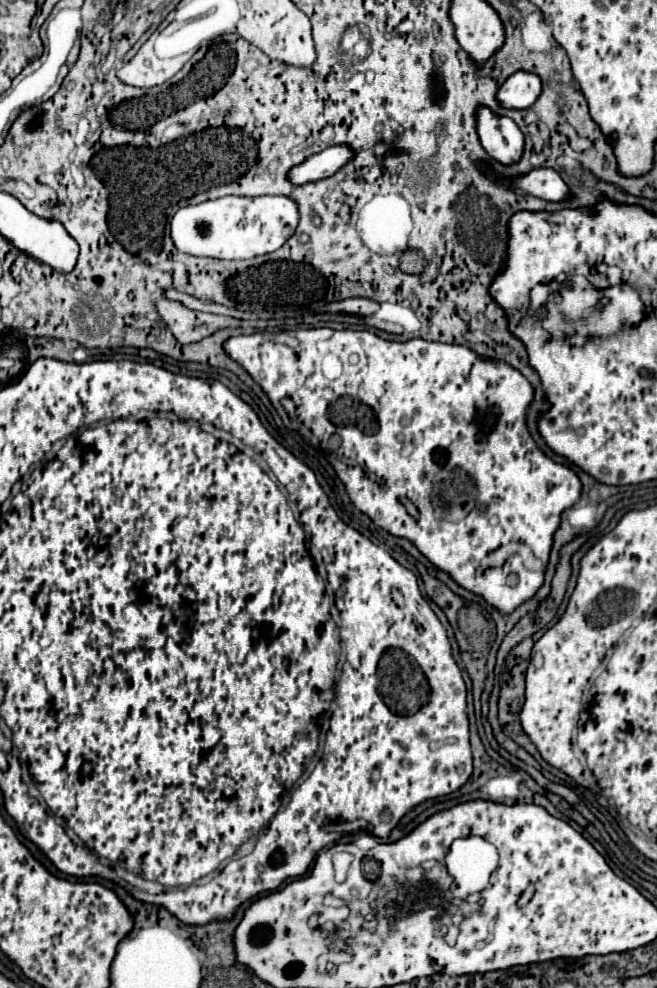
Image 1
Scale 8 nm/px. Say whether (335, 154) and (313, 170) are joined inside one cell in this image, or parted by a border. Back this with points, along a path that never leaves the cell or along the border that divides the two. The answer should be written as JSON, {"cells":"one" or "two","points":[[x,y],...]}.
{"cells":"one","points":[[324,163]]}

